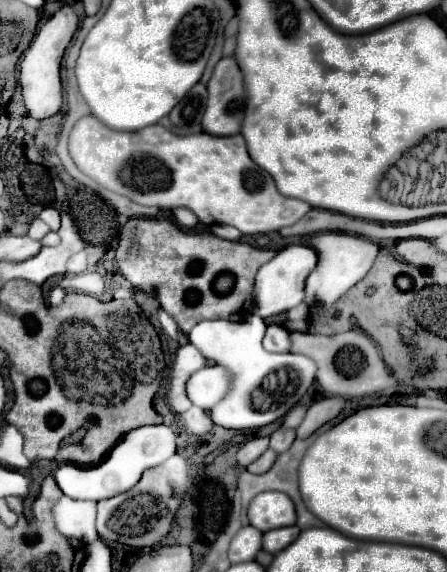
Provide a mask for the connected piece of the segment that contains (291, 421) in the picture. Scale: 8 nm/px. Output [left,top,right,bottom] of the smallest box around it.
[283,405,307,429]

